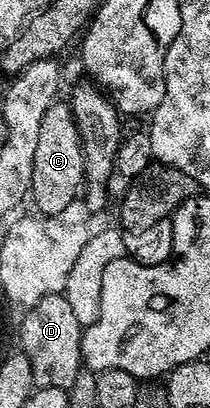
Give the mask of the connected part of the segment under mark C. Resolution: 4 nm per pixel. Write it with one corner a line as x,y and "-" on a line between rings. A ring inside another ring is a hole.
57,101
46,109
42,117
42,126
38,133
38,146
34,153
34,169
30,199
36,202
35,210
42,215
62,213
66,205
77,202
84,182
84,150
80,144
78,125
72,116
71,106
67,102

